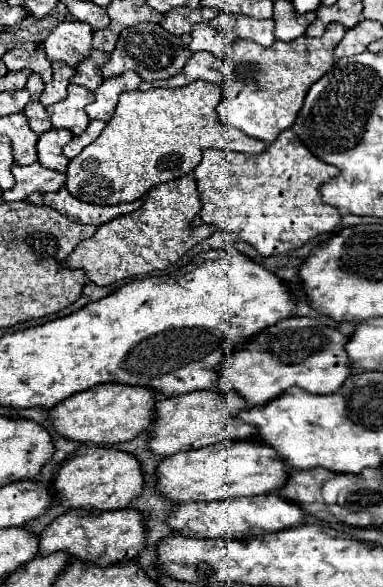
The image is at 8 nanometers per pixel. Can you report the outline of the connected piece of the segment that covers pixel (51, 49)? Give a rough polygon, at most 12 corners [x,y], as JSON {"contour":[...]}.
{"contour":[[60,22],[44,42],[48,60],[78,66],[92,52],[90,24]]}

